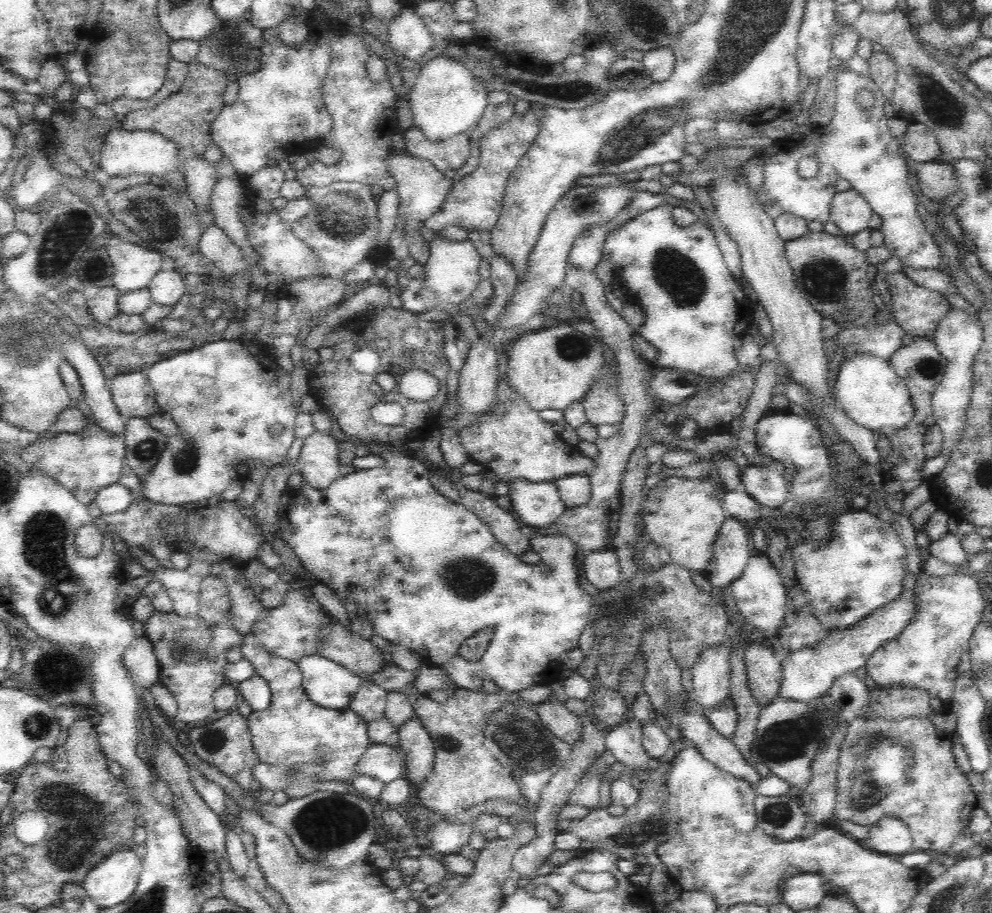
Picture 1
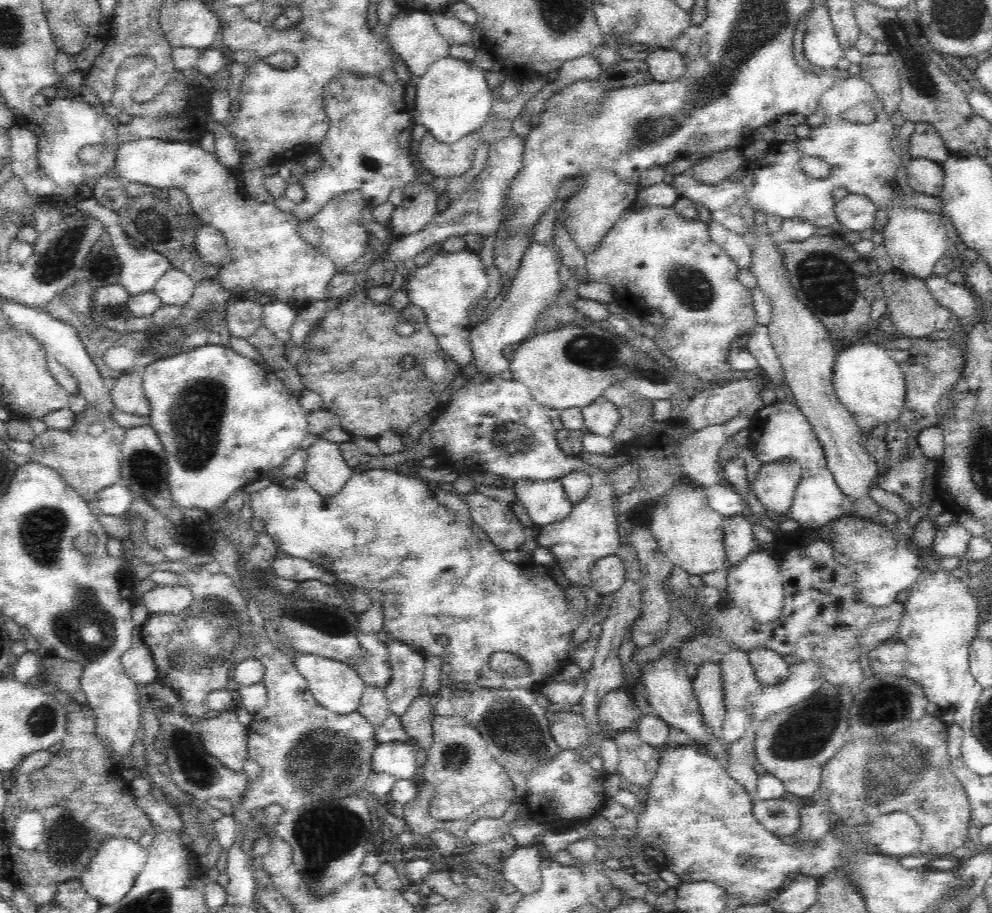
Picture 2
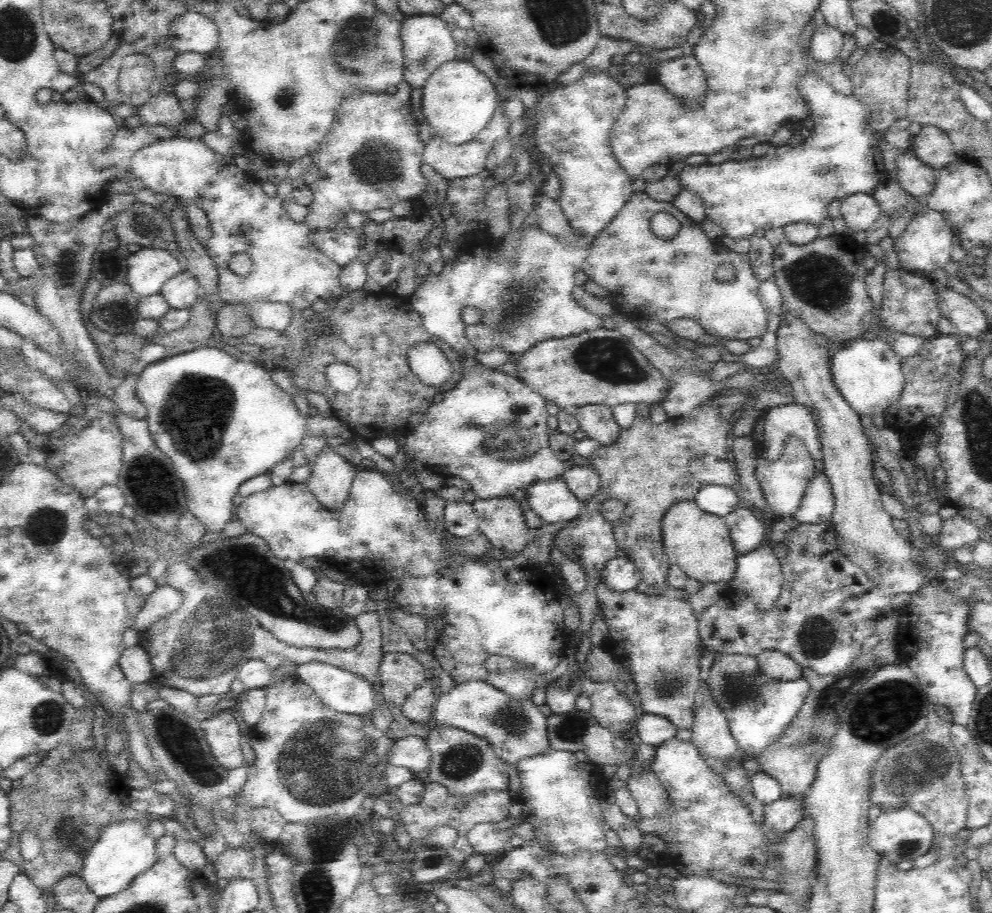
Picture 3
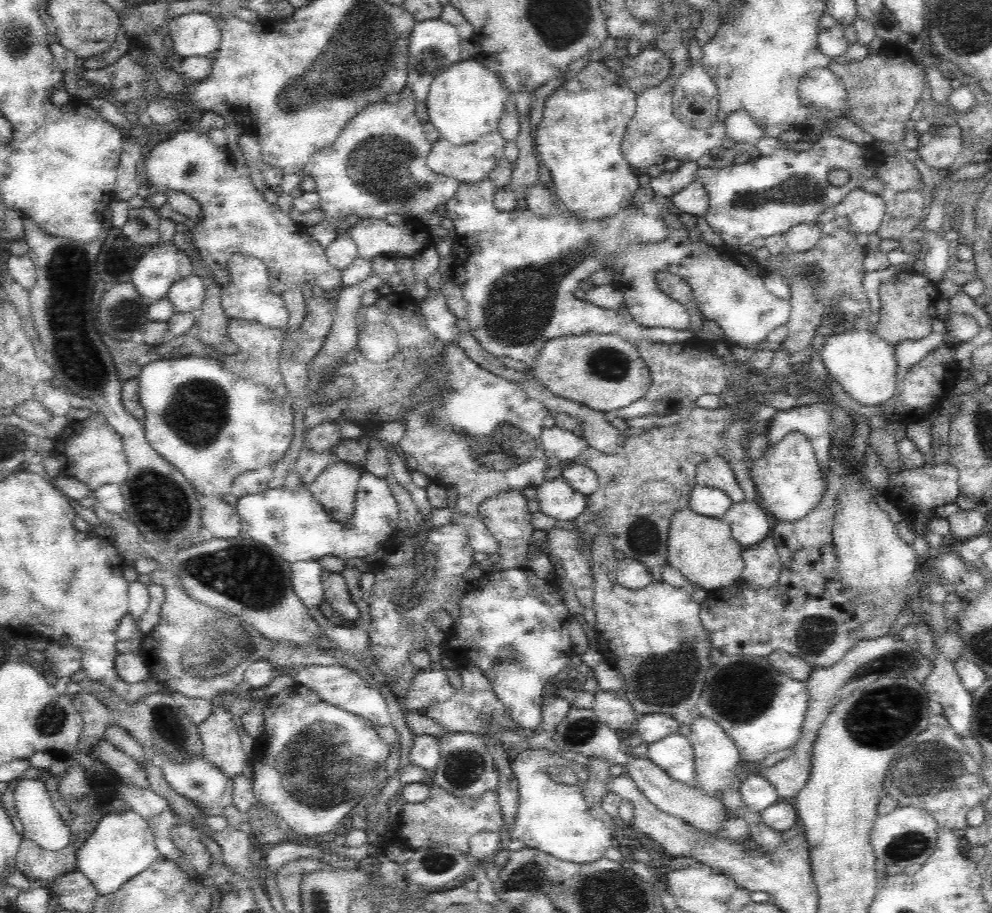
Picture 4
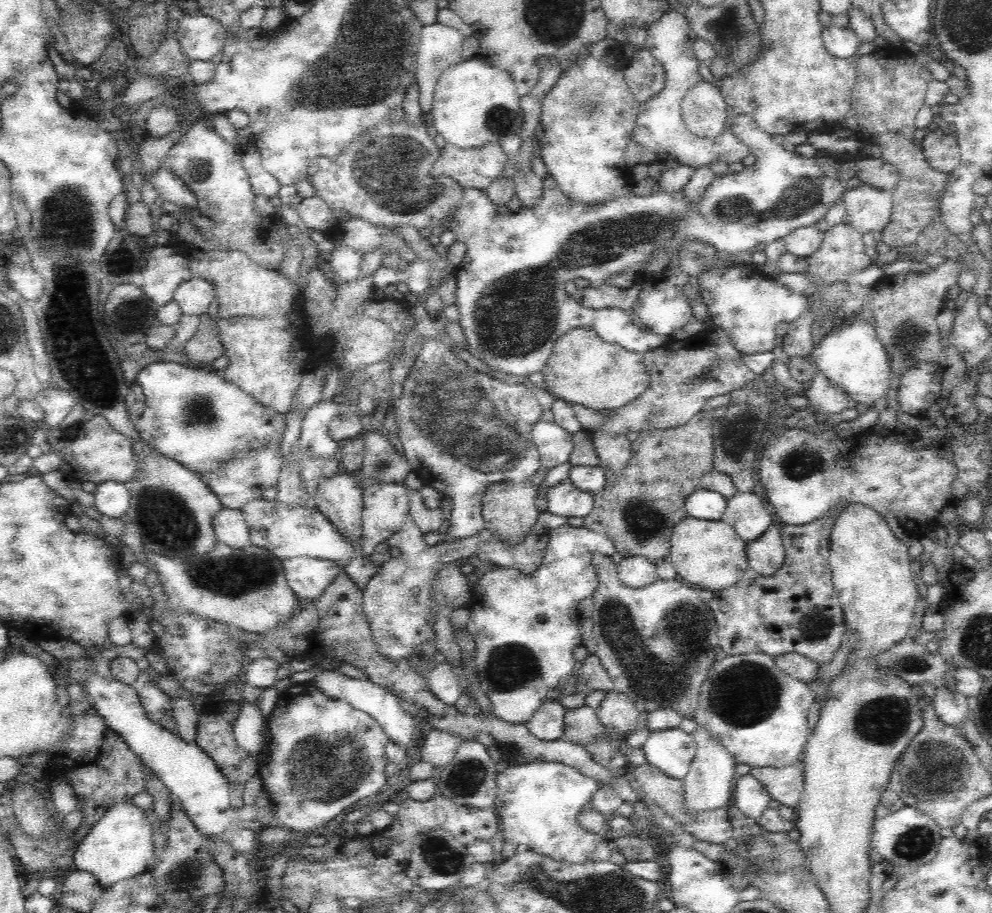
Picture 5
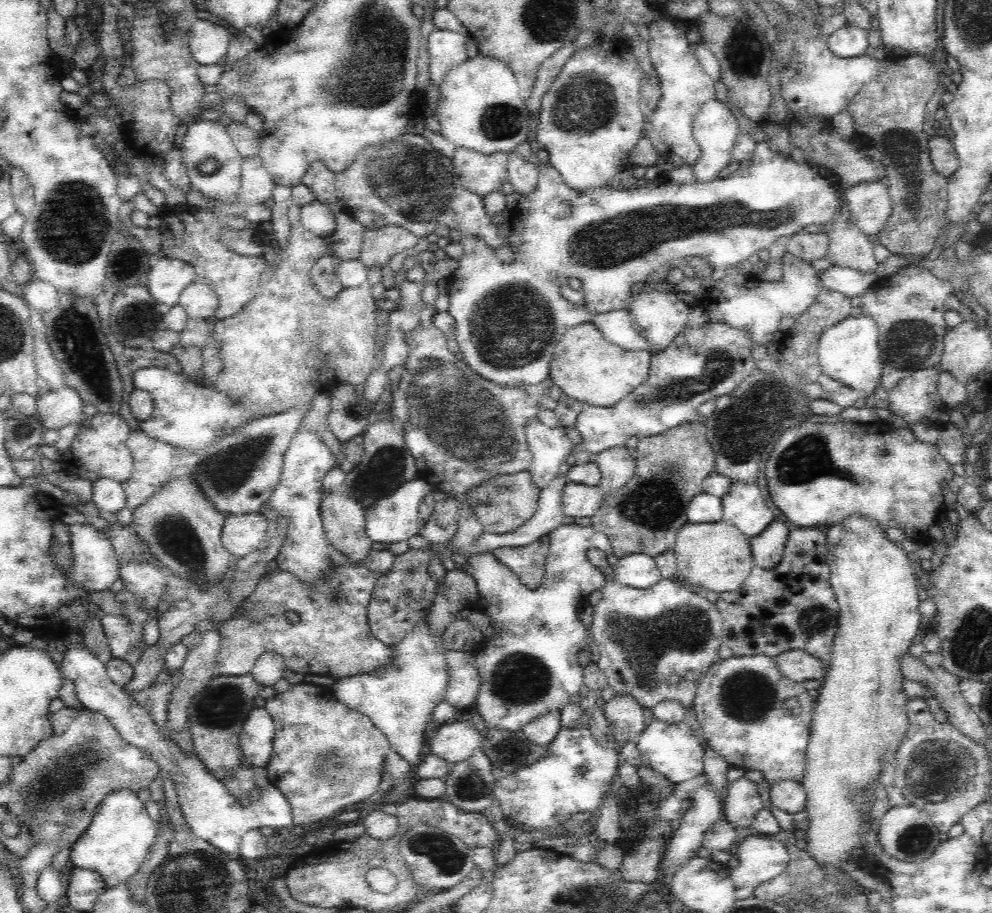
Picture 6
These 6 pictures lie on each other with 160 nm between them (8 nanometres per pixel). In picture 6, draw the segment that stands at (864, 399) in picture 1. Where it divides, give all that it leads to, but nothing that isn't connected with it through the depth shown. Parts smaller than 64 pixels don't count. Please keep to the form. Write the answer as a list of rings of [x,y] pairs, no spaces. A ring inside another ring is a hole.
[[[858,312],[827,328],[821,334],[817,344],[817,357],[821,372],[846,387],[864,391],[866,398],[880,388],[883,376],[880,352],[878,327],[872,318]]]

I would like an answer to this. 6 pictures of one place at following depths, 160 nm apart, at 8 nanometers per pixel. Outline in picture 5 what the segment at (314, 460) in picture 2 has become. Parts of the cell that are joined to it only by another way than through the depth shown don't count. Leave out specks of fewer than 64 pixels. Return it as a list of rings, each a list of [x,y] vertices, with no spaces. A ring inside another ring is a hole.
[[[341,472],[325,478],[314,492],[315,507],[338,529],[339,534],[358,544],[362,536],[363,488],[361,478]]]

